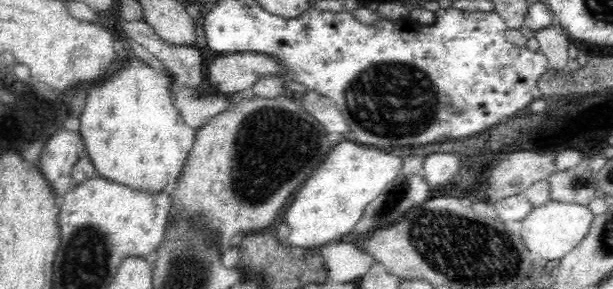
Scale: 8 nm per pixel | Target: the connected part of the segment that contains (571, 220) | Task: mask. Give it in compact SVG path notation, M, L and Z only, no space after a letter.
M549 201L540 207L532 209L522 220L522 237L528 243L530 251L546 261L562 260L566 253L570 253L582 241L582 237L588 233L593 215L589 206L574 203L560 203Z

